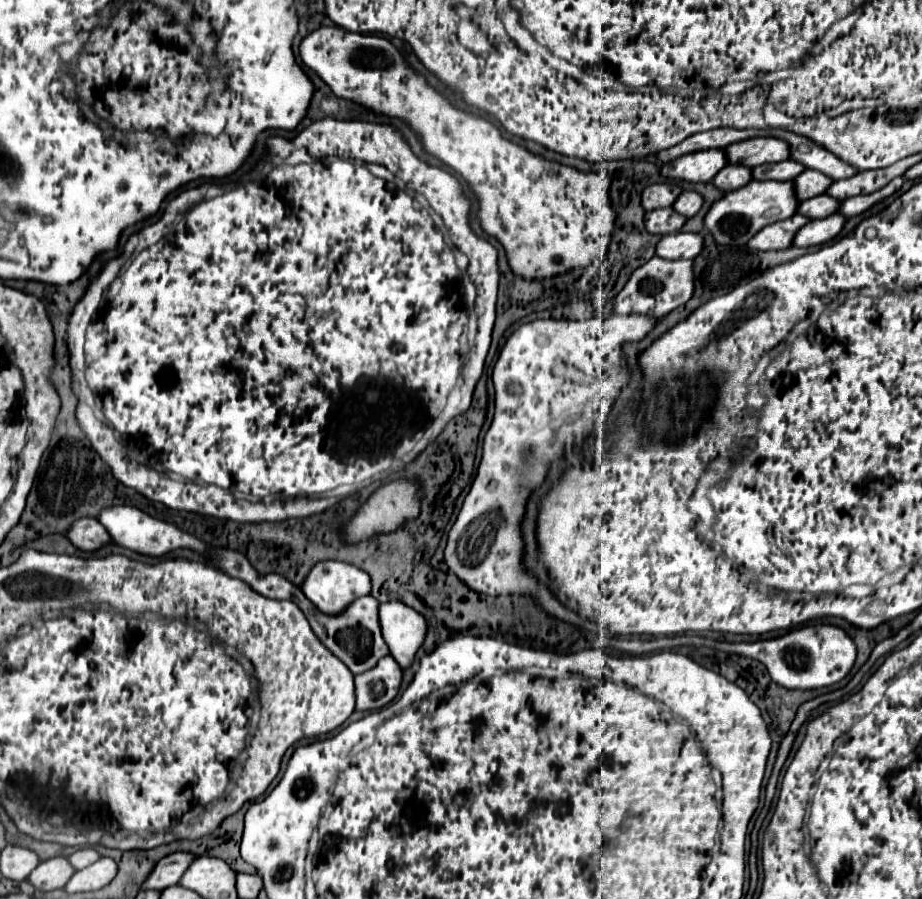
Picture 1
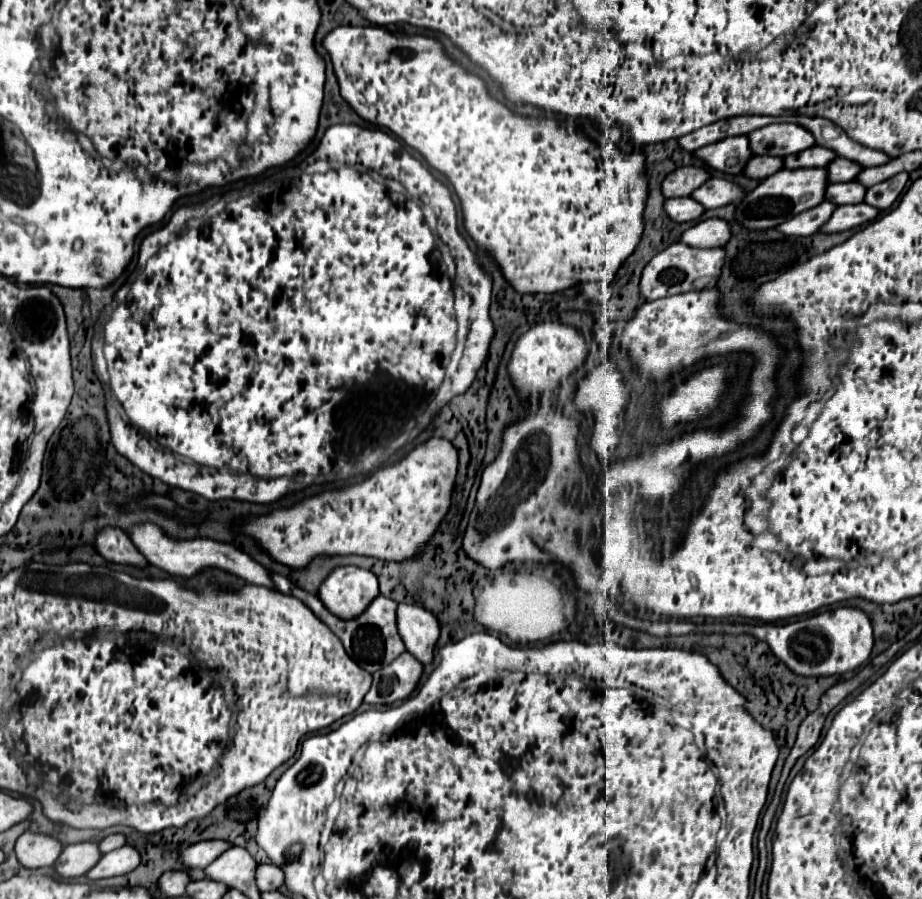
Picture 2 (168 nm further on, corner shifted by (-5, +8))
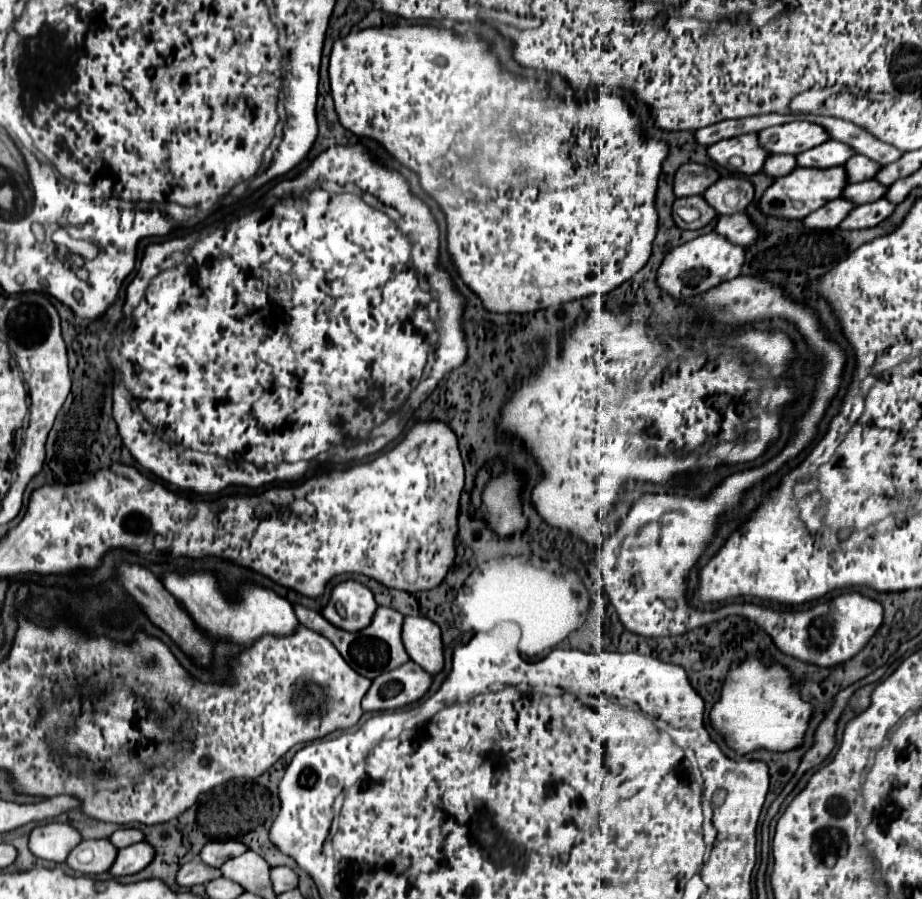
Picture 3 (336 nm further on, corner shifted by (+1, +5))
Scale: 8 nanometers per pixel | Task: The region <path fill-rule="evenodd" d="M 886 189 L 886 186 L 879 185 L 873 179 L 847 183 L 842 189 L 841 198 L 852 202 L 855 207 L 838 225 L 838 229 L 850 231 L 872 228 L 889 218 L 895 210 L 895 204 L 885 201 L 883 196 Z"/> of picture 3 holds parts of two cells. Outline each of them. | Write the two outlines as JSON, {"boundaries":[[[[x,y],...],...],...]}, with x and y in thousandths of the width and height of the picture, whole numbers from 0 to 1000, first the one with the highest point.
{"boundaries":[[[[947,199],[937,202],[919,204],[919,207],[913,210],[912,220],[924,225],[930,230],[957,220],[961,215],[961,210],[961,207],[953,206]]],[[[959,219],[953,220],[949,225],[926,230],[909,250],[909,255],[922,257],[946,254],[964,242],[970,234],[971,227],[960,224]]]]}

